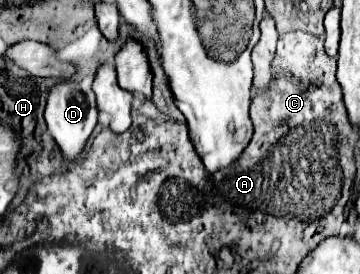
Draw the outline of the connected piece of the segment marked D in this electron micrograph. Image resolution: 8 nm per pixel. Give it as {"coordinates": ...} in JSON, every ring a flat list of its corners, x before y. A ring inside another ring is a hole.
{"coordinates":[[66,79,56,83,54,87,50,87,48,91,48,103,46,103,46,123,48,123,48,131,52,133,52,137,56,139,56,143,60,145,62,153,66,159,76,159,80,155,80,151,84,149,90,133,94,131,96,123,98,123,98,107,96,107,96,97,94,93,82,93,80,83,74,79]]}

